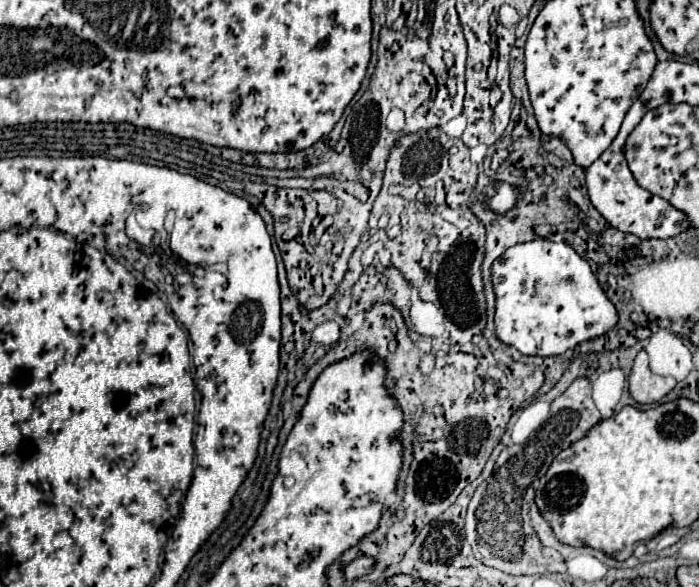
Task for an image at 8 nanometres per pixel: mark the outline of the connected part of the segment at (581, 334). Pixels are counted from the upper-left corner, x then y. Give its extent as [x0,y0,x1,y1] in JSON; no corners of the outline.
[491,239,617,355]

